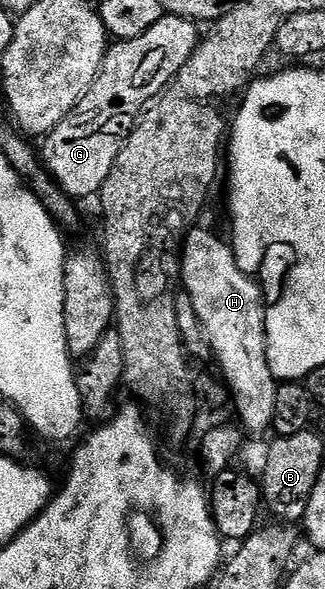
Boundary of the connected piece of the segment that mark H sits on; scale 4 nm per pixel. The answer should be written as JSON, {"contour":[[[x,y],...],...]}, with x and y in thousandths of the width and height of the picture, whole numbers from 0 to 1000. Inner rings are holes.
{"contour":[[[612,387],[578,389],[557,419],[551,463],[560,491],[582,503],[582,509],[594,509],[594,525],[618,542],[631,564],[649,574],[649,599],[658,613],[674,613],[674,628],[686,633],[683,647],[705,664],[708,681],[717,689],[723,683],[723,696],[735,701],[732,722],[763,739],[825,735],[840,713],[840,684],[852,681],[852,645],[828,625],[822,610],[822,559],[815,557],[822,530],[809,499],[785,480],[788,474],[729,448],[708,409],[686,406],[683,411],[649,390],[600,389]]]}

